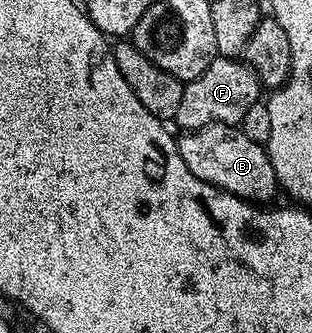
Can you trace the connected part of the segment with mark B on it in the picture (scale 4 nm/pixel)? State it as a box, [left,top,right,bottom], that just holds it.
[178,125,280,203]

